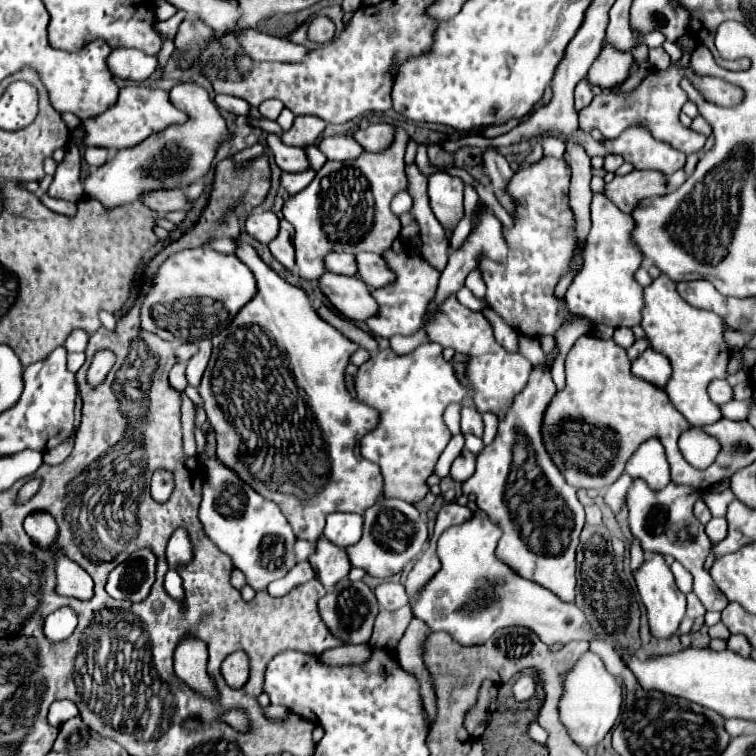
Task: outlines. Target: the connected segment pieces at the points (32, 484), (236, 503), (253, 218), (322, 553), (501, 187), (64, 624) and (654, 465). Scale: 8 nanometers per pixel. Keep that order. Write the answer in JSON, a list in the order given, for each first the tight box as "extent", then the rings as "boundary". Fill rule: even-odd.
[{"extent":[16,477,42,503],"boundary":[[[32,477],[26,485],[22,485],[22,487],[20,487],[20,491],[18,491],[20,495],[18,495],[18,499],[16,499],[16,501],[20,503],[20,501],[24,501],[24,499],[26,499],[26,501],[28,501],[28,499],[32,499],[32,497],[40,491],[40,485],[42,485],[42,479]]]},{"extent":[200,429,296,589],"boundary":[[[208,429],[204,437],[206,447],[200,455],[206,473],[206,481],[202,487],[204,497],[200,505],[200,521],[204,525],[204,531],[220,547],[220,551],[230,555],[234,567],[246,575],[246,583],[252,589],[266,589],[270,581],[284,577],[294,565],[292,547],[296,537],[276,503],[258,495],[228,465],[218,461],[214,429]]]},{"extent":[246,211,278,243],"boundary":[[[254,211],[246,219],[246,231],[260,243],[270,243],[278,231],[278,217],[272,211]]]},{"extent":[308,537,350,591],"boundary":[[[320,537],[316,541],[316,551],[308,557],[308,563],[316,571],[316,577],[326,591],[330,591],[350,571],[346,551],[334,543],[328,543],[326,537]]]},{"extent":[484,149,516,215],"boundary":[[[490,149],[490,151],[484,153],[484,173],[488,173],[490,183],[494,187],[494,195],[500,201],[500,205],[510,215],[516,215],[516,201],[506,191],[508,183],[510,183],[510,177],[514,175],[514,171],[510,169],[508,161],[500,153],[496,153],[496,149]]]},{"extent":[44,607,78,643],"boundary":[[[62,607],[44,619],[44,635],[52,643],[58,643],[58,641],[68,639],[68,635],[74,633],[76,625],[78,625],[78,619],[76,619],[74,611]]]},{"extent":[626,439,670,491],"boundary":[[[658,439],[644,441],[636,455],[626,465],[626,473],[634,479],[642,479],[652,487],[652,491],[660,491],[670,483],[670,465],[664,453],[664,445]]]}]

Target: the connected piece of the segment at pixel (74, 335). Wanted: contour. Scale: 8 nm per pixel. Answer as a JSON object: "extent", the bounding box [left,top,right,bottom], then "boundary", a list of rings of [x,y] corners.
{"extent":[64,329,88,351],"boundary":[[[76,329],[76,331],[72,331],[70,335],[68,335],[68,339],[66,339],[66,343],[64,343],[64,347],[68,349],[68,351],[84,351],[86,349],[86,345],[88,345],[88,333],[84,333],[84,331],[80,331],[80,329]]]}

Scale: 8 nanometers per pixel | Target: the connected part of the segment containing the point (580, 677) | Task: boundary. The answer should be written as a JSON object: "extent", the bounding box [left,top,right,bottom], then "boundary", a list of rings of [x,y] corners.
{"extent":[558,651,622,749],"boundary":[[[588,651],[584,653],[576,665],[566,671],[564,685],[562,685],[562,697],[558,703],[560,723],[566,727],[568,737],[582,749],[590,749],[602,743],[608,731],[612,731],[622,707],[622,687],[616,681],[612,673],[604,669],[602,659]]]}

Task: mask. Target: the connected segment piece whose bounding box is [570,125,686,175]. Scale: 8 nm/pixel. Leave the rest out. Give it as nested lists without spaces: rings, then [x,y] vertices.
[[[632,125],[632,127],[624,129],[620,133],[620,137],[616,137],[616,139],[604,139],[604,141],[596,141],[596,139],[592,139],[590,133],[586,133],[582,129],[576,129],[576,133],[570,137],[570,141],[580,143],[590,157],[594,157],[594,155],[606,157],[606,155],[612,155],[614,153],[614,155],[622,155],[624,161],[632,163],[636,169],[654,169],[654,171],[660,171],[664,175],[676,173],[686,163],[686,155],[684,153],[676,151],[666,141],[660,141],[660,139],[652,137],[652,133],[648,131],[648,127],[644,127],[644,125]]]

